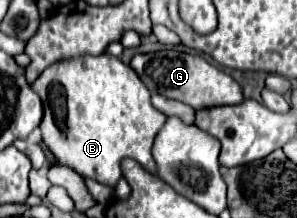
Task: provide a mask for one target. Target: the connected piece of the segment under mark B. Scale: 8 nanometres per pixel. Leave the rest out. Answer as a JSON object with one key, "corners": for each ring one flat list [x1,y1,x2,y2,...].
{"corners":[[84,54,84,58,54,62,38,76,32,90,36,90,44,106,40,124,44,144,62,166,108,186,120,180,122,158,132,158,152,174,156,172,150,150,166,116,150,104,148,88,120,58]]}

